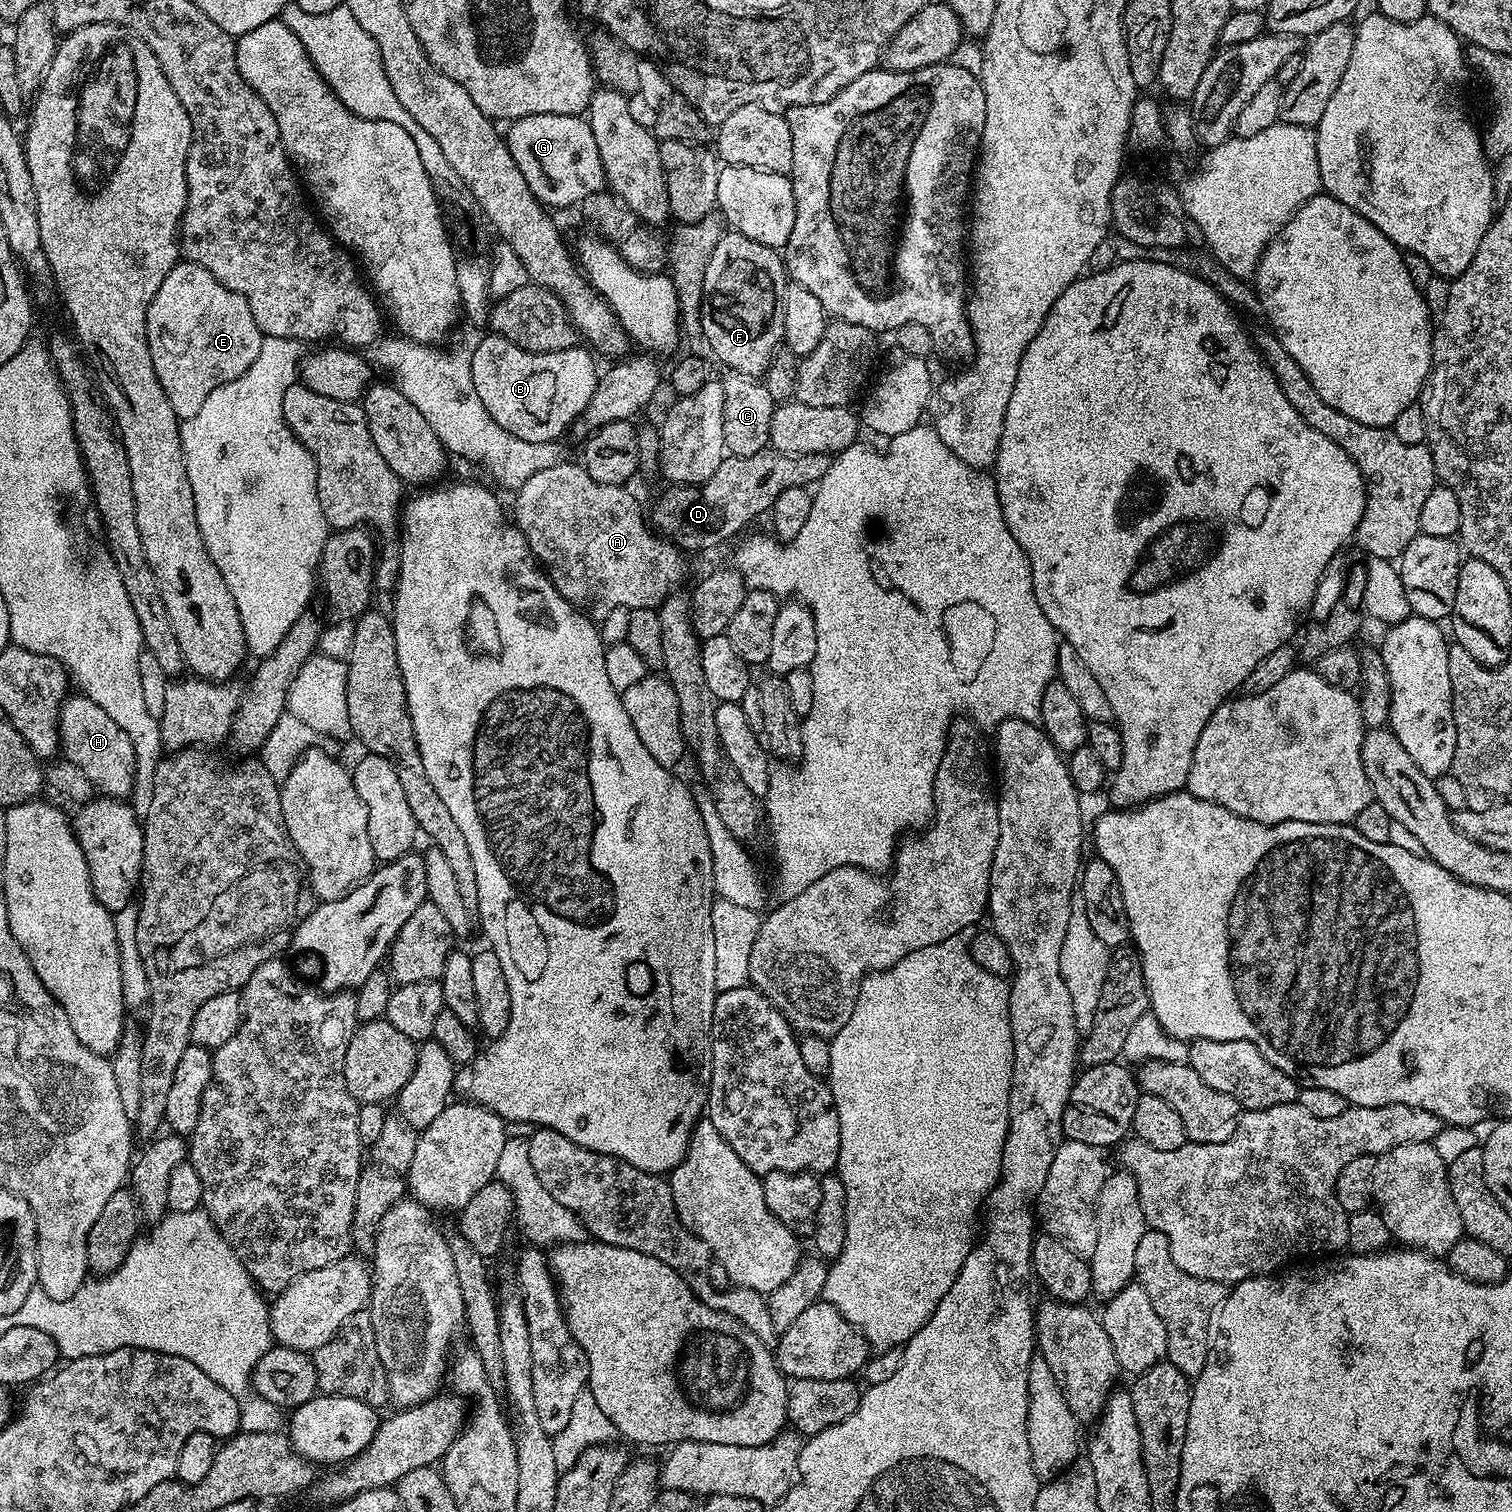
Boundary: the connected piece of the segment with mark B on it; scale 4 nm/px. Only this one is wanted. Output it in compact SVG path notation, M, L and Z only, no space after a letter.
M487 335L477 342L476 349L470 352L470 359L474 390L478 390L478 398L482 398L482 406L486 406L490 418L494 418L502 430L514 434L514 438L522 438L522 442L559 441L568 426L583 415L596 389L598 367L592 361L593 353L584 346L561 352L527 352L522 346L514 346L510 338Z

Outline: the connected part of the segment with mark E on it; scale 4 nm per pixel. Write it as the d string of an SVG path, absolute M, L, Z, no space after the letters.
M191 262L176 263L174 270L166 274L162 286L158 286L158 294L154 294L150 310L146 310L146 338L150 358L154 362L154 374L158 374L158 382L162 382L162 390L166 390L166 398L170 398L174 414L182 422L198 414L202 402L210 398L210 390L218 390L218 386L234 382L234 378L250 371L262 352L264 336L258 322L254 322L254 314L250 314L246 298L222 286L210 270Z

